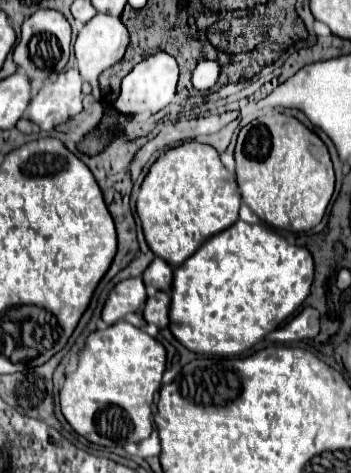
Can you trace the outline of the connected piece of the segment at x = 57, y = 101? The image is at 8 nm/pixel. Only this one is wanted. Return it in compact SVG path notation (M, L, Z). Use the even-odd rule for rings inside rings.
M70 68L58 74L54 84L46 84L32 98L26 116L42 130L54 130L54 126L72 118L82 110L82 76L78 68Z

